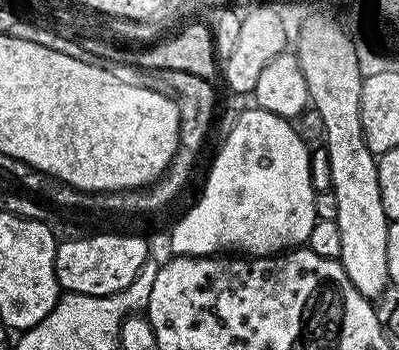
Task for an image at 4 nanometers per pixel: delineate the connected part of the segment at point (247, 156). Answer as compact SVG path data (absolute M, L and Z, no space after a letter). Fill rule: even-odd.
M249 107L234 121L234 126L230 129L230 134L226 137L226 142L222 145L222 150L218 153L218 158L214 161L214 166L210 169L210 174L206 177L206 186L202 189L202 198L179 219L174 225L174 230L170 233L170 253L180 257L209 257L211 255L222 255L229 251L234 255L245 255L252 257L273 257L279 253L285 253L291 249L297 249L306 245L308 235L312 235L312 227L316 220L314 215L314 198L316 196L310 178L310 150L311 146L306 145L306 141L293 129L291 122L280 115L272 115L268 111L257 107Z

